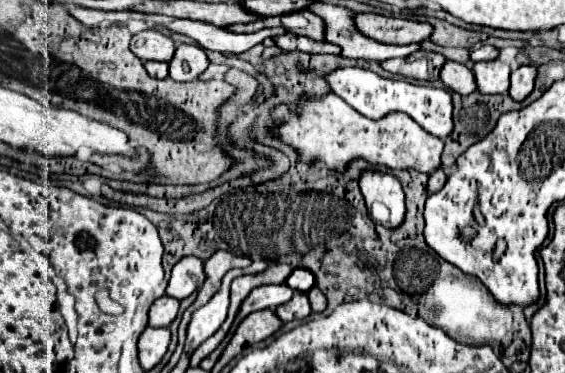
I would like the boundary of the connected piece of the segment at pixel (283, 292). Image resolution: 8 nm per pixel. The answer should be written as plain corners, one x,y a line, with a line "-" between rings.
287,284
259,286
259,288
251,290
251,294
243,300
241,310
237,312
237,322
243,320
245,316
249,316
251,312
257,312
257,310
265,310
265,308
275,310
277,306
285,304
291,296
293,296
293,290

